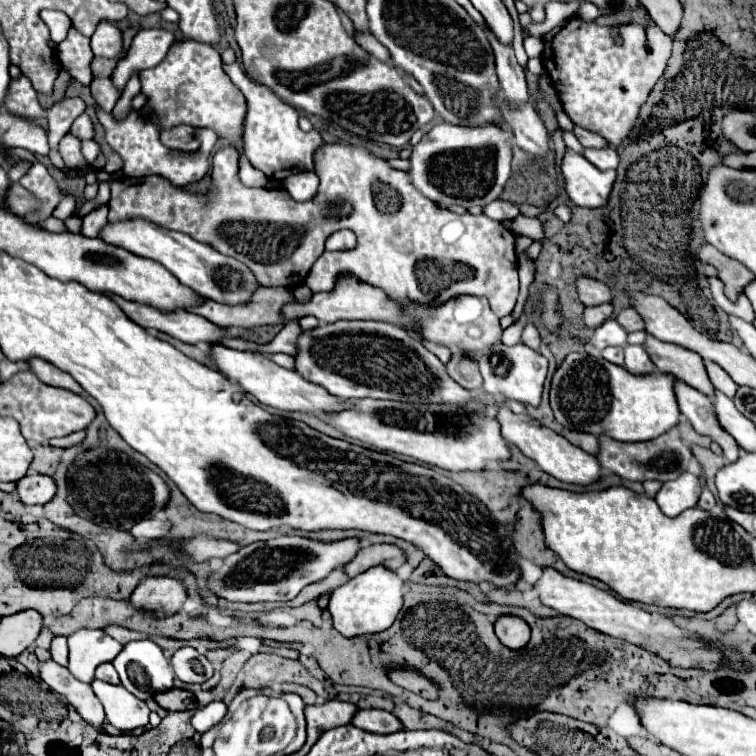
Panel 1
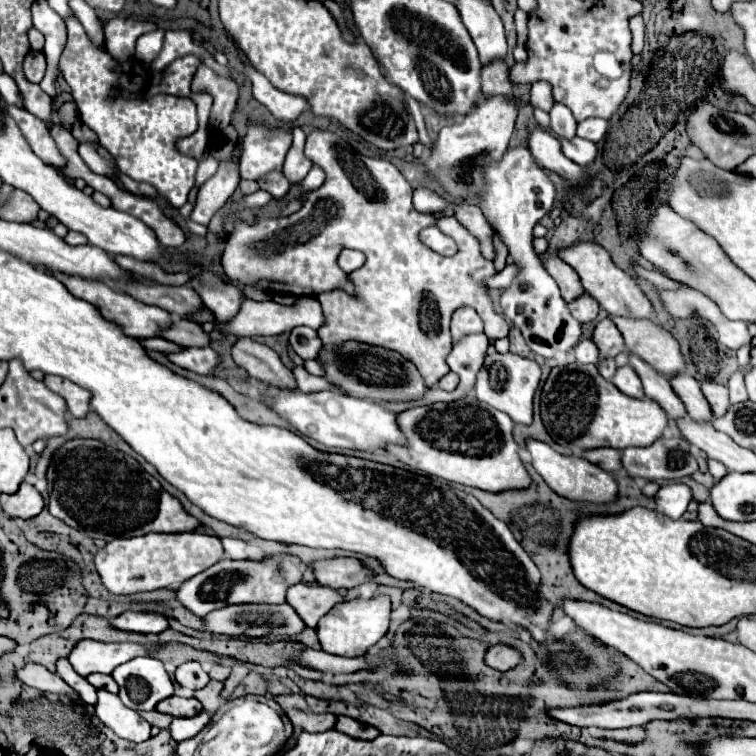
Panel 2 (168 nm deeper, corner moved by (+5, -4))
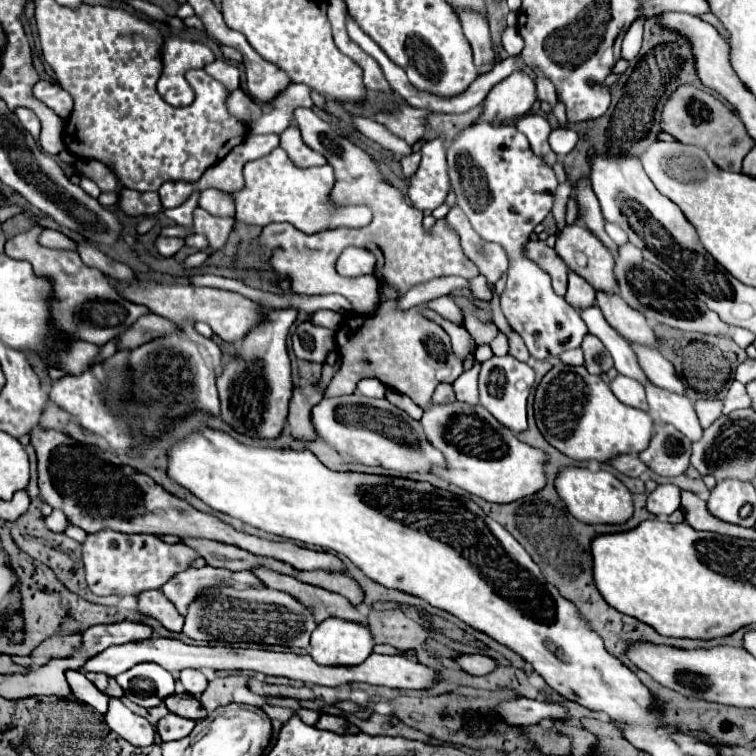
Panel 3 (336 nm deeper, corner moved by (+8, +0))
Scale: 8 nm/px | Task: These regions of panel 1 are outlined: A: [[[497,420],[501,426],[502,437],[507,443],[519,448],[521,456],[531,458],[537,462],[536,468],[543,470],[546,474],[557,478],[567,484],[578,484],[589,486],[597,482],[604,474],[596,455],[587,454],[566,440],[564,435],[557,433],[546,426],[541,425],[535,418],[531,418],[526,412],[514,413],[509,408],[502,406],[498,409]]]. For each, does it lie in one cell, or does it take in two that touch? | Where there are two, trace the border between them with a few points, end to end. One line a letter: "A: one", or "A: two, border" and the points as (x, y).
A: one

